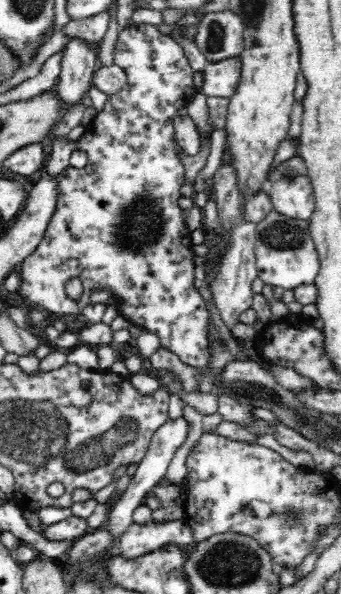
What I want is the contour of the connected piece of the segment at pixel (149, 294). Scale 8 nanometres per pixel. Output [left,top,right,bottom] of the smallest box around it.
[16,22,227,366]

